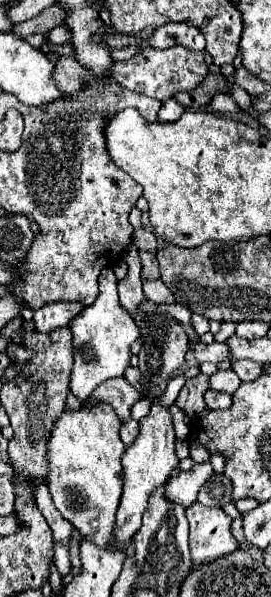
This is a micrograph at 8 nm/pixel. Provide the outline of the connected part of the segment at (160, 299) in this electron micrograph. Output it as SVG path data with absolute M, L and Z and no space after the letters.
M158 279L158 281L146 281L144 283L144 295L146 299L154 301L154 303L174 303L174 295L170 293L170 289Z

